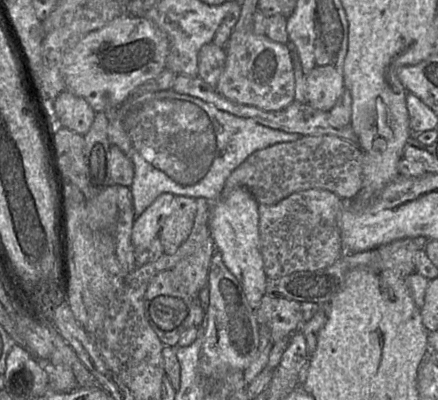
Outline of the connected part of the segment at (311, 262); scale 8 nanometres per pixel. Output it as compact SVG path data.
M325 189L295 192L274 205L258 204L260 252L268 279L278 279L299 271L316 271L333 265L342 254L340 214L351 199L342 199Z

